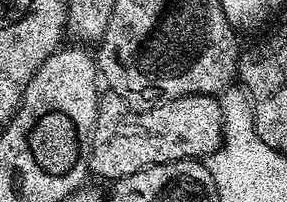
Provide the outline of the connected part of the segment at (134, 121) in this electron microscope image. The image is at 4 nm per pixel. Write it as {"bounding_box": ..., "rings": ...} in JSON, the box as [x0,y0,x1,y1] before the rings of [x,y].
{"bounding_box":[89,91,223,182],"rings":[[[106,91],[97,101],[97,121],[89,151],[89,171],[108,182],[116,182],[156,164],[176,160],[207,158],[221,145],[223,139],[223,110],[217,96],[184,96],[156,106],[138,110],[114,92]]]}

